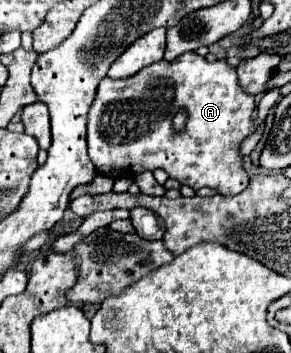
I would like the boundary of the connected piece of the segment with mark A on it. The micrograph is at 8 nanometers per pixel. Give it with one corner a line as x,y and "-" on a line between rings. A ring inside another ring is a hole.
185,52
181,54
181,60
173,62
161,60
153,66
147,66
133,78
101,80
95,102
89,110
87,124
89,158
95,164
97,172
105,176
137,176
147,170
163,168
171,178
195,190
209,186
217,188
223,196
233,196
243,192
249,182
249,176
243,170
243,162
239,156
239,144
257,130
253,126
253,110
255,98
249,94
241,94
237,86
237,74
225,60
207,62
195,52
-
179,110
187,112
187,122
183,130
173,130
171,120

